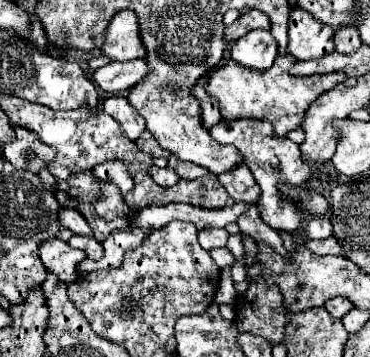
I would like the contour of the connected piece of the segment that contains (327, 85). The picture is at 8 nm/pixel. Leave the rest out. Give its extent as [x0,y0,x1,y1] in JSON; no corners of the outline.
[206,55,342,137]

